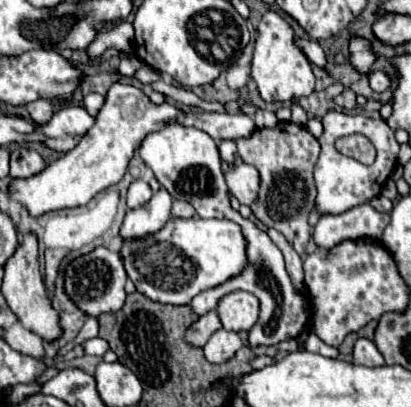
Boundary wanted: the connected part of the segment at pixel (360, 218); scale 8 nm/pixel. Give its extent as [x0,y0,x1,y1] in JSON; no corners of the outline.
[313,204,389,248]

